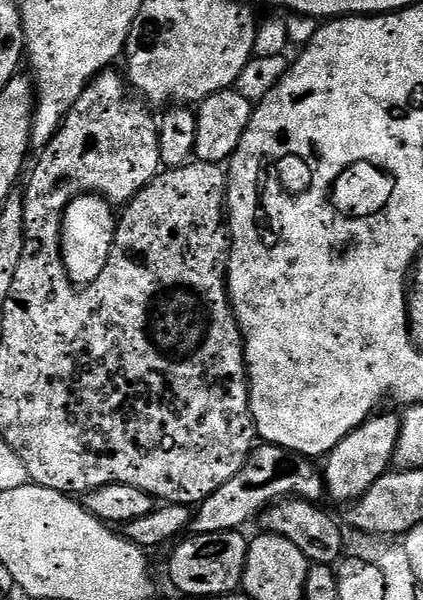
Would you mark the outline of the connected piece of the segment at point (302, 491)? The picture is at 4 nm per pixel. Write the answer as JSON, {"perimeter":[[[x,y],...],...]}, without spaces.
{"perimeter":[[[269,444],[255,445],[253,452],[248,456],[244,468],[228,480],[228,484],[216,488],[212,496],[198,503],[193,511],[189,533],[211,534],[212,532],[228,532],[242,530],[245,522],[257,519],[275,502],[288,498],[303,498],[306,502],[321,503],[324,498],[324,474],[318,470],[313,461],[302,454],[294,454],[279,446]]]}

